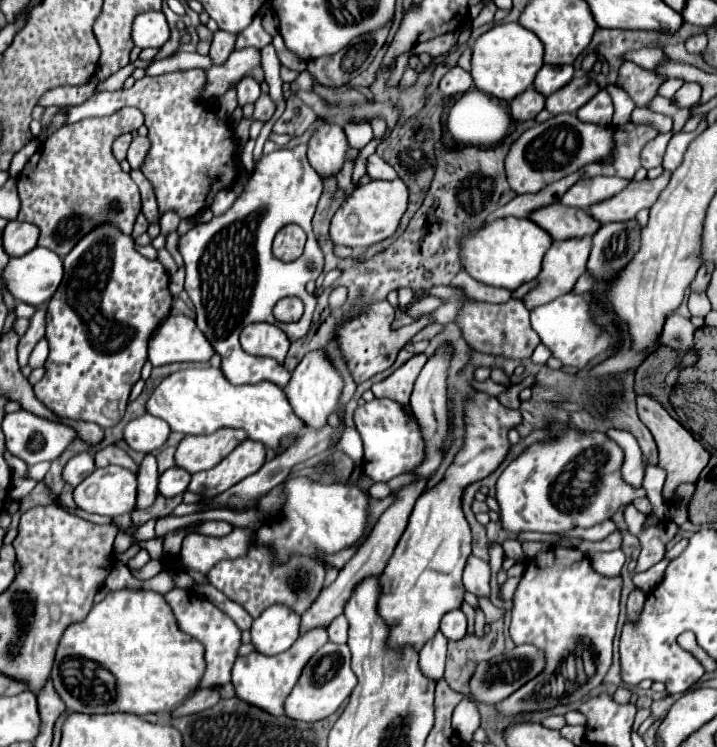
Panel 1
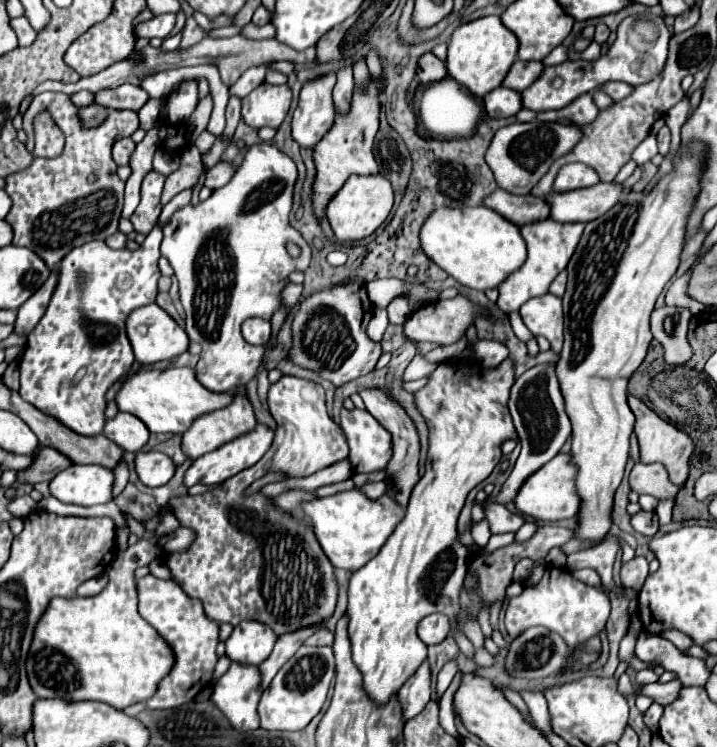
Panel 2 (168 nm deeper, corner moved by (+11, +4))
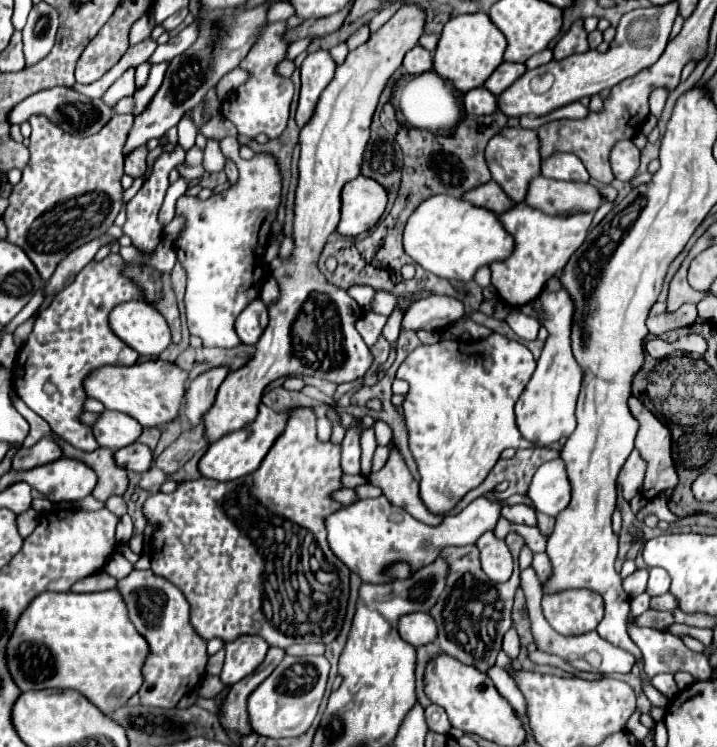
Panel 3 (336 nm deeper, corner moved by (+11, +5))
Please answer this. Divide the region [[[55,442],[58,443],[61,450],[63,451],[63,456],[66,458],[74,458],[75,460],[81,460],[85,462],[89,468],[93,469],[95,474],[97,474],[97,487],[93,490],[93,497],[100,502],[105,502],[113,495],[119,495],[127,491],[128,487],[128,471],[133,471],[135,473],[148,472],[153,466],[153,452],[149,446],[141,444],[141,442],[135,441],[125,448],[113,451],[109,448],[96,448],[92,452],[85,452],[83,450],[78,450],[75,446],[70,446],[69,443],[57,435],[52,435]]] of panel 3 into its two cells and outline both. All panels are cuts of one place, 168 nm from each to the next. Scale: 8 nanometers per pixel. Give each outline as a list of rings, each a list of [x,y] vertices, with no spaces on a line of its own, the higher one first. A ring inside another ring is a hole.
[[[52,435],[52,438],[60,446],[63,456],[85,462],[97,474],[97,487],[92,495],[98,501],[105,502],[113,495],[122,497],[122,494],[127,491],[128,470],[118,466],[113,450],[100,447],[92,452],[85,452],[78,450],[75,446],[70,446],[67,441],[57,435]]]
[[[138,441],[114,451],[114,455],[118,466],[135,473],[148,472],[154,464],[151,448]]]

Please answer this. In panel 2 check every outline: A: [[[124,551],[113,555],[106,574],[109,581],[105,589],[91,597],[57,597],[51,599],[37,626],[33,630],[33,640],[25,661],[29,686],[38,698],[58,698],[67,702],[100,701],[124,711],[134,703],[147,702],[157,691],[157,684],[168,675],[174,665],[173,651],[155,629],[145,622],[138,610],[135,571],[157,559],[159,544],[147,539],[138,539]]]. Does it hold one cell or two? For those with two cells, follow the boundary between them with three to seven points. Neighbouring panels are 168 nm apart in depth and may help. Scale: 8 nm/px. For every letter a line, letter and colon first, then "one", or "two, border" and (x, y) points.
A: one

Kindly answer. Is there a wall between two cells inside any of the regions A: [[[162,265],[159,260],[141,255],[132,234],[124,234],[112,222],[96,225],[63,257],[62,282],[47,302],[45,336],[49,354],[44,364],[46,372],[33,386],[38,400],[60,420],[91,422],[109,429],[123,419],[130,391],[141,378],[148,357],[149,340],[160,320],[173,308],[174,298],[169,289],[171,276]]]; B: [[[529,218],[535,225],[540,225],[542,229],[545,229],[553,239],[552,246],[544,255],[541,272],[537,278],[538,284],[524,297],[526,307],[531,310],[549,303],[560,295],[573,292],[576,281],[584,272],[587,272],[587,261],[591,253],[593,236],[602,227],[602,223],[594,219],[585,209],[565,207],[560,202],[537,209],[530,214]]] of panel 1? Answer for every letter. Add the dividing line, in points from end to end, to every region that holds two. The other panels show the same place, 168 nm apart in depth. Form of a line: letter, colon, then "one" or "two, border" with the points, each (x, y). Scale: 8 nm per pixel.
A: one
B: two, border (592, 236), (588, 235), (553, 241)

